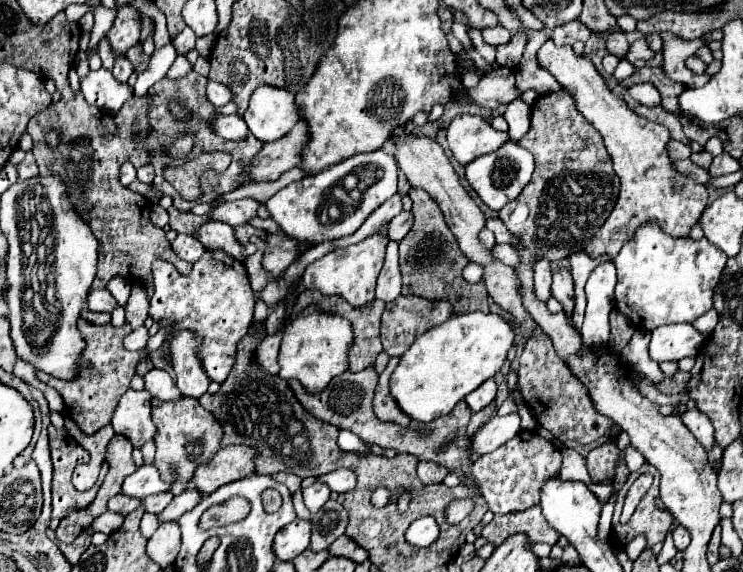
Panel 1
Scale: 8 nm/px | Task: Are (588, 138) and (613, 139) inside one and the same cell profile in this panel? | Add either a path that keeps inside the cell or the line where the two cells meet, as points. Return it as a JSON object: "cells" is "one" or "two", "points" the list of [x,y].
{"cells":"two","points":[[574,102],[576,110],[588,122],[591,122],[602,135],[604,146],[606,146],[606,150],[613,162],[614,172],[618,175],[619,179]]}

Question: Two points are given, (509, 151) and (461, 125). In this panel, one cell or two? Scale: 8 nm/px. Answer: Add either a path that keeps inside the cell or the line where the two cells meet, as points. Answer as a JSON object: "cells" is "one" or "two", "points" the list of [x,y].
{"cells":"two","points":[[466,167],[476,158],[490,154],[490,152],[495,152],[509,139]]}

